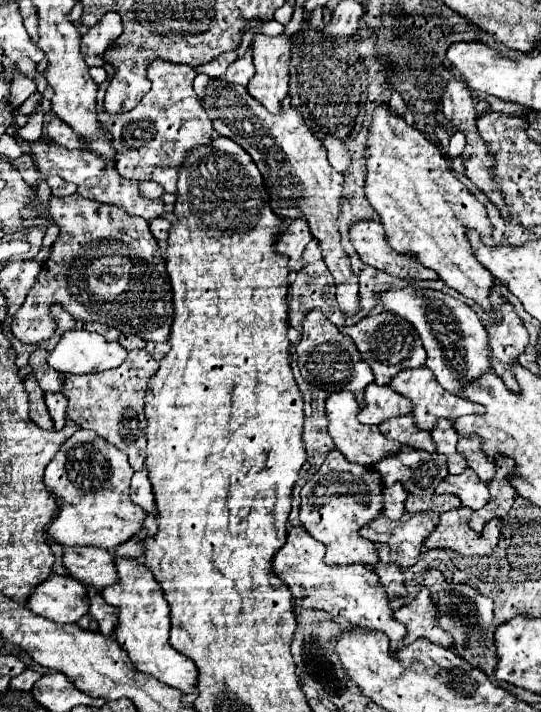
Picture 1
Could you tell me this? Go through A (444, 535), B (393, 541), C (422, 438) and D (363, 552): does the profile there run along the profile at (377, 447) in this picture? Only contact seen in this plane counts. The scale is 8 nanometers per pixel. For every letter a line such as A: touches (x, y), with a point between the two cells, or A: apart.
A: apart
B: apart
C: touches (389, 438)
D: touches (351, 460)

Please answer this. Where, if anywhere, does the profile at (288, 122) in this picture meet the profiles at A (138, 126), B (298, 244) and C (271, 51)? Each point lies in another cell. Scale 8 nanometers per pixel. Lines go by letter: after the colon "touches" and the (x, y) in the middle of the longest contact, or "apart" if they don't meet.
A: touches (207, 115)
B: touches (307, 223)
C: touches (262, 103)

